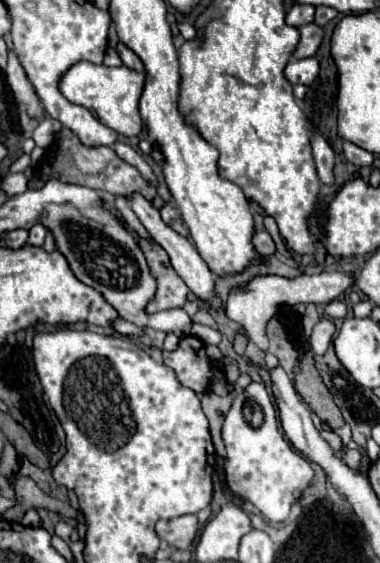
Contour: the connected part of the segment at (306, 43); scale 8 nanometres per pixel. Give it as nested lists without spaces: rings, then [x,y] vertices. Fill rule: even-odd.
[[[308,23],[306,27],[300,27],[300,41],[296,45],[294,57],[302,59],[302,57],[314,57],[318,51],[318,45],[322,41],[322,27]]]

